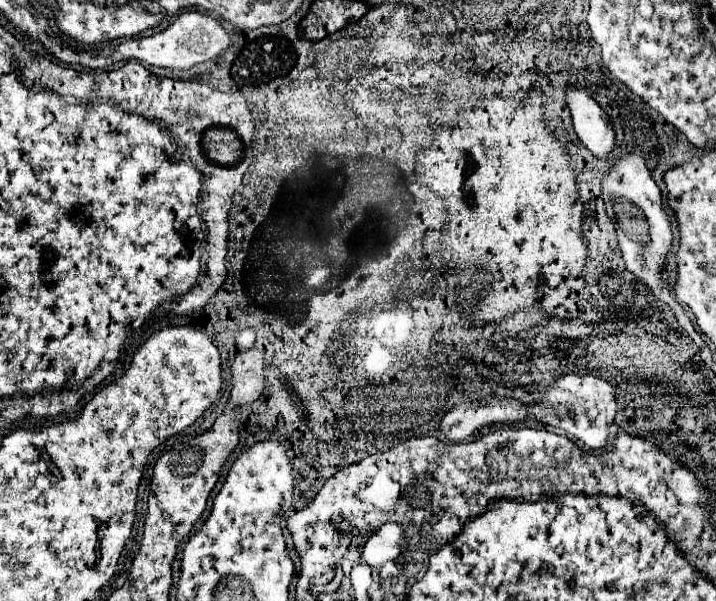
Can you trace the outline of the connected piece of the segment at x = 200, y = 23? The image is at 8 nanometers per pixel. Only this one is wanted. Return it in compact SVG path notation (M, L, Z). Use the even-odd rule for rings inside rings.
M184 12L180 14L166 30L148 36L148 38L138 38L138 40L128 40L118 46L118 52L112 48L94 48L94 50L76 50L76 52L52 52L58 60L66 64L82 64L86 68L106 68L114 62L122 60L136 60L142 64L150 66L160 66L160 68L176 68L176 70L188 70L200 62L212 60L226 50L230 42L230 36L226 30L212 18L200 12Z

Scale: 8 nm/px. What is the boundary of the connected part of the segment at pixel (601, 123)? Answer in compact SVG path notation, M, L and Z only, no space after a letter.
M568 88L566 104L572 114L574 130L582 144L600 160L608 160L614 150L614 130L608 120L608 114L584 92Z

